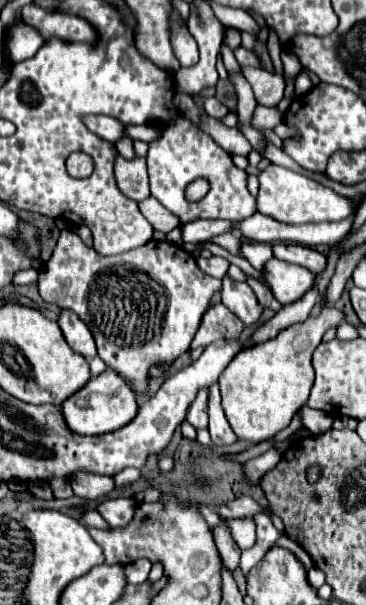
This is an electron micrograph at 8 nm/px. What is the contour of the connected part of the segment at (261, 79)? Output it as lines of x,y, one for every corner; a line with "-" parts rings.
245,68
245,78
251,85
255,98
263,106
277,106
283,98
285,80
279,74
259,70
259,68

